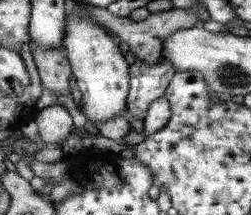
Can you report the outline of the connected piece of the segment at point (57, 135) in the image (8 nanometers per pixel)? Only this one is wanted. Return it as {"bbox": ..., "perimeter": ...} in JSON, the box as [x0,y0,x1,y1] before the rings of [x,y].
{"bbox":[34,105,74,144],"perimeter":[[[51,105],[38,110],[34,121],[38,125],[42,143],[45,144],[63,143],[74,128],[73,117],[64,105]]]}

